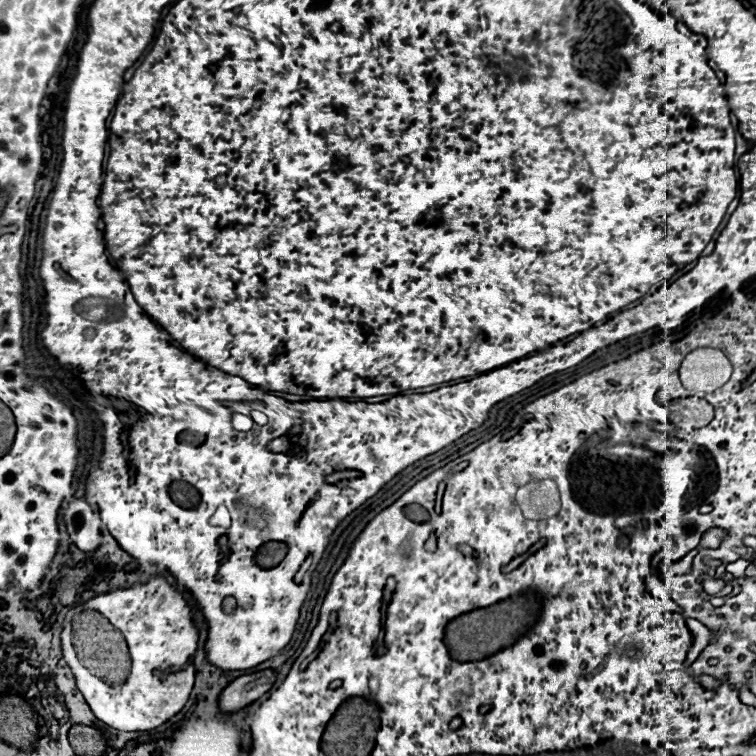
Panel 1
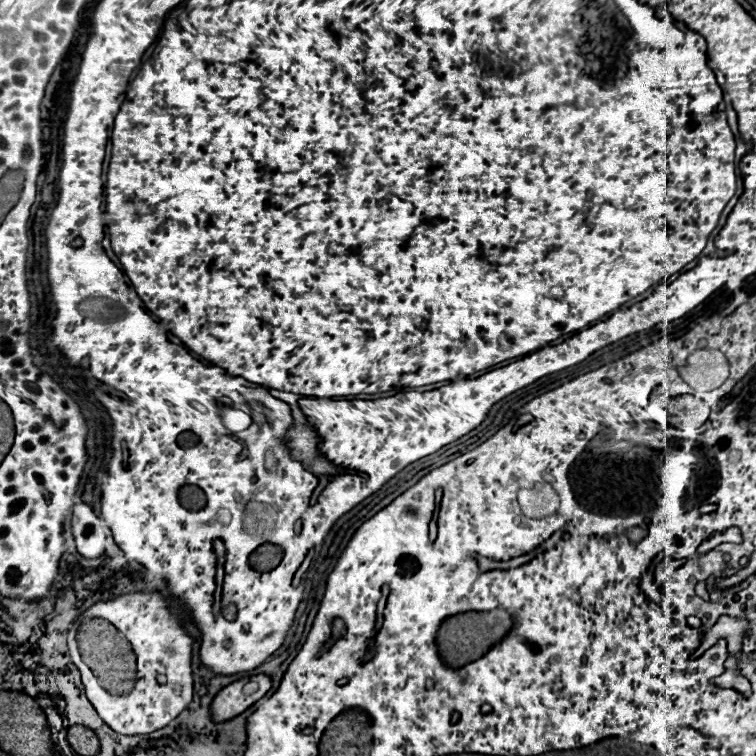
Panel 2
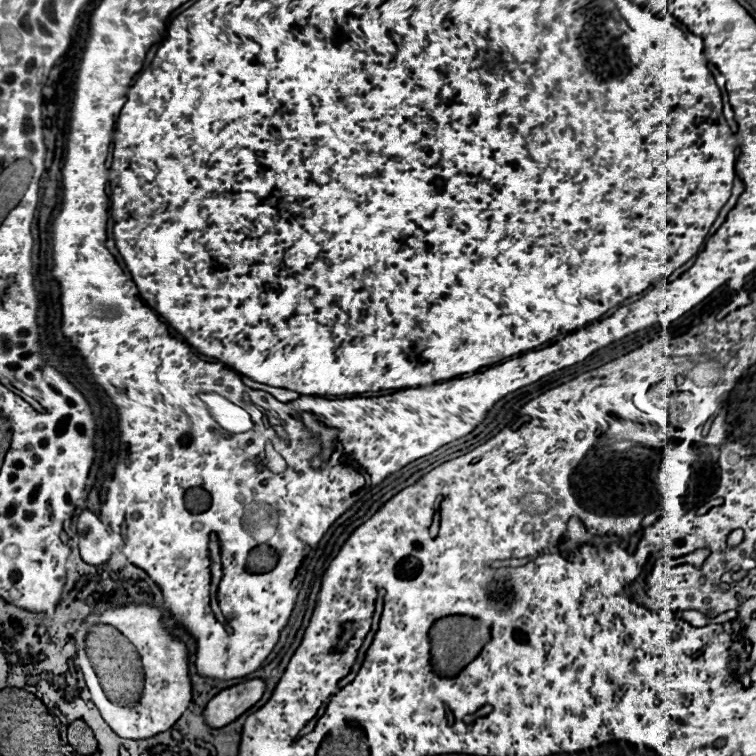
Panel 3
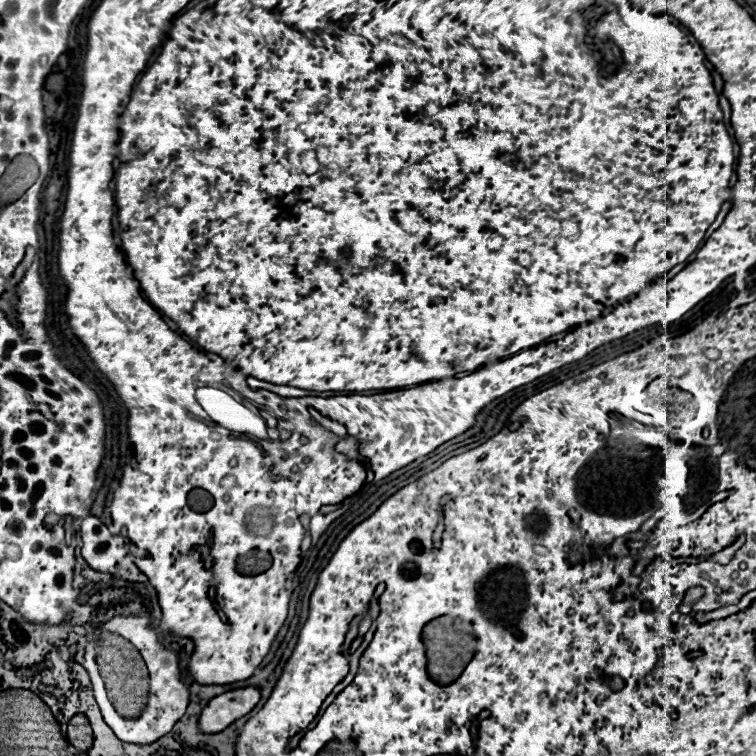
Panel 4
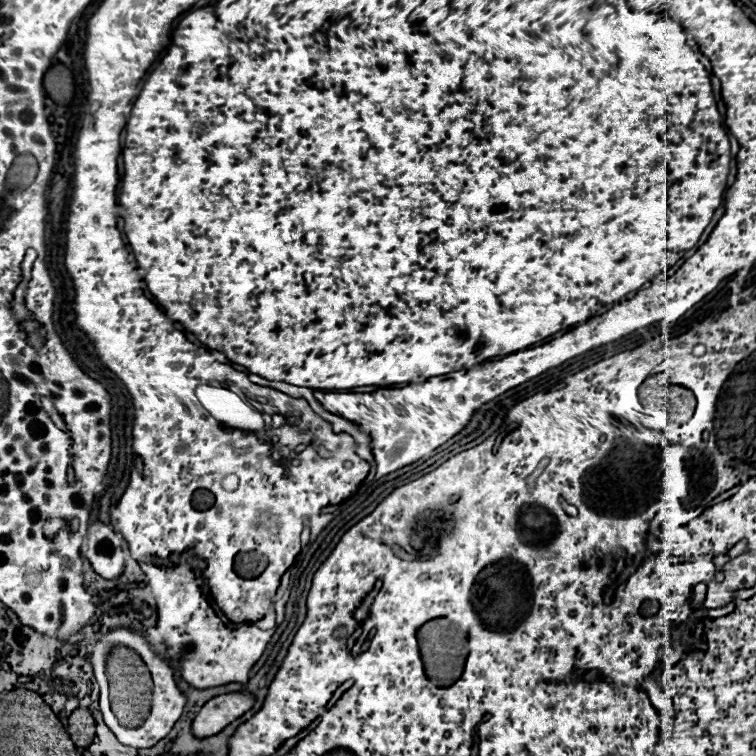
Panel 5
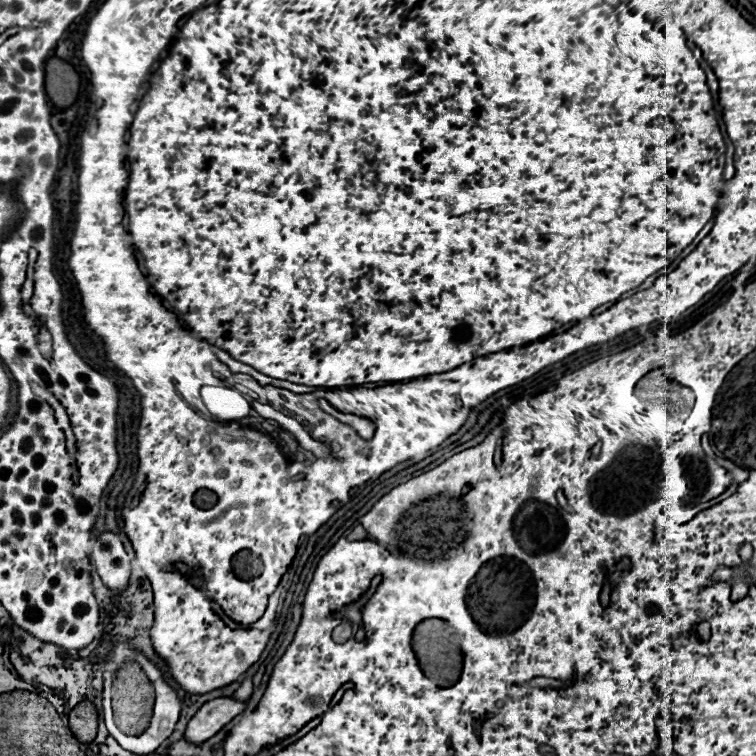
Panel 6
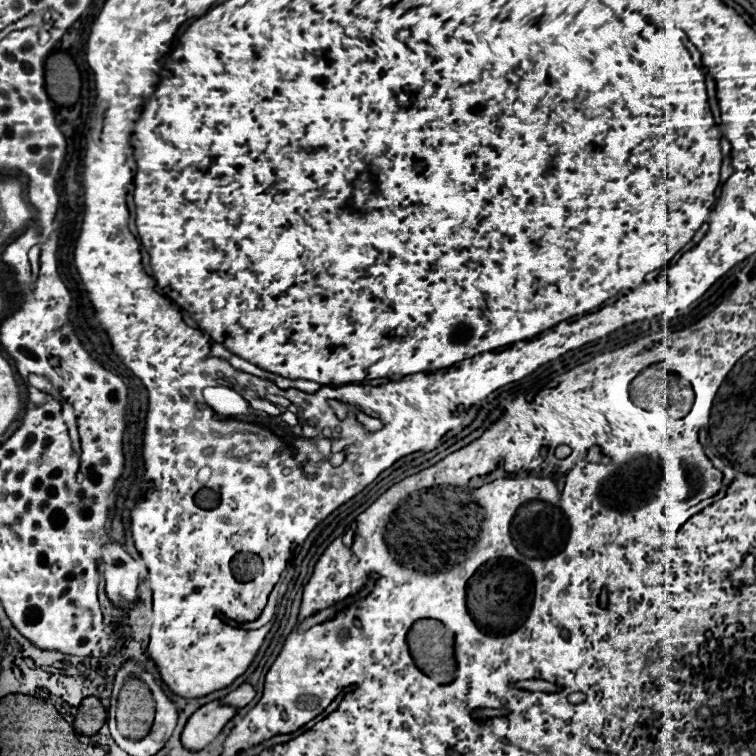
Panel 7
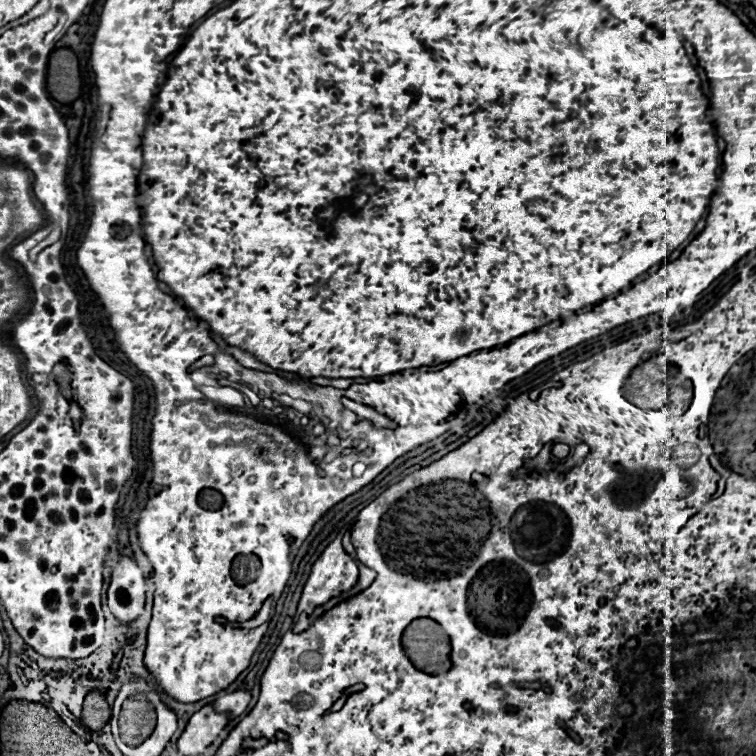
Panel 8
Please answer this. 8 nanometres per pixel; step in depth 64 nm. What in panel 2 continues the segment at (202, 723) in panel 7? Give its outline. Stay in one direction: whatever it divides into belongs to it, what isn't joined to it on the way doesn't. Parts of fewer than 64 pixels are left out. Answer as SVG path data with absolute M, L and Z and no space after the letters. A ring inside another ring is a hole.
M256 674L250 678L242 678L238 682L232 682L224 690L220 690L212 702L214 722L224 722L242 714L256 700L260 700L270 690L270 686L272 686L272 680L268 674Z

